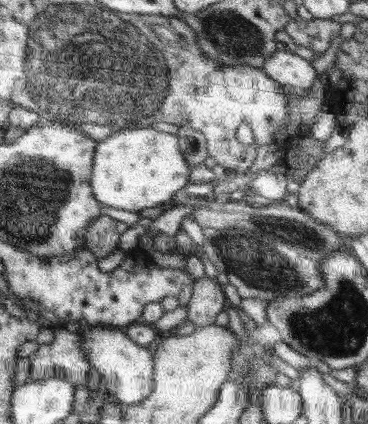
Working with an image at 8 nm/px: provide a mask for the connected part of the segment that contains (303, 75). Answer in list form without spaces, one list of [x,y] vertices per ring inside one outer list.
[[[276,50],[262,69],[268,78],[278,83],[278,88],[289,97],[297,97],[299,88],[307,90],[317,78],[312,63],[290,51]]]

